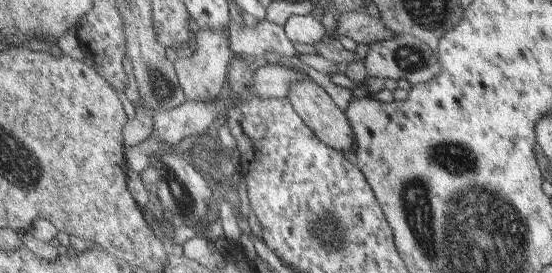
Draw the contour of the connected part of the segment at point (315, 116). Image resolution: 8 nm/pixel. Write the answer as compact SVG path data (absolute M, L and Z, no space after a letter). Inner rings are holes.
M307 78L304 81L292 83L286 91L288 93L286 93L285 97L288 98L288 101L291 101L299 116L320 141L332 145L332 149L340 149L341 152L345 153L345 156L351 158L354 156L354 154L348 152L350 147L355 145L355 133L351 129L351 124L347 120L347 116L344 116L344 113L338 109L321 87L310 78Z

